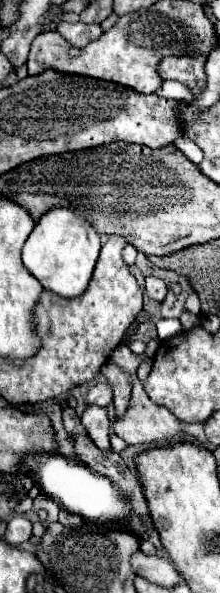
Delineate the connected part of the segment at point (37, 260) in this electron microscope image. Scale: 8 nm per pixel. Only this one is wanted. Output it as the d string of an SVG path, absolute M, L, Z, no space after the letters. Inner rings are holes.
M54 210L42 216L34 226L22 250L22 262L46 290L62 298L78 298L92 280L98 252L100 236L84 218L78 218L72 210Z

